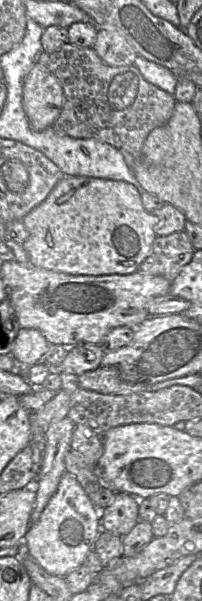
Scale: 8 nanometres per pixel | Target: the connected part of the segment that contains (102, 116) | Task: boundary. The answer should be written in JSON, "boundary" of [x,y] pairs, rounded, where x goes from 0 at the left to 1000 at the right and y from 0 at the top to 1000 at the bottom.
{"boundary":[[[327,70],[262,88],[203,85],[178,103],[277,128],[317,153],[317,176],[257,208],[267,218],[535,238],[594,251],[644,280],[688,268],[733,223],[827,205],[876,170],[856,158],[728,136],[663,106],[545,111],[455,78],[401,80]]]}

